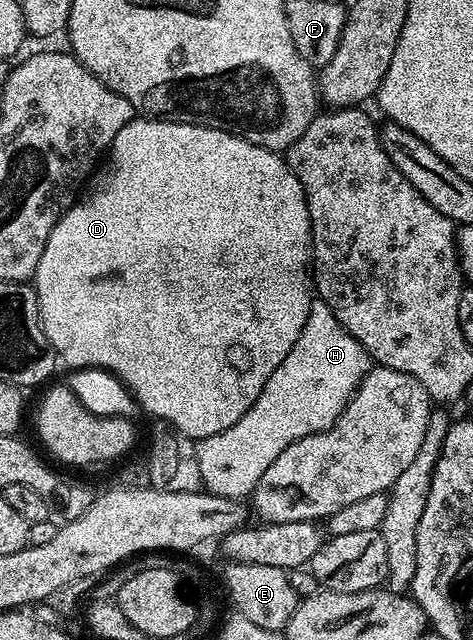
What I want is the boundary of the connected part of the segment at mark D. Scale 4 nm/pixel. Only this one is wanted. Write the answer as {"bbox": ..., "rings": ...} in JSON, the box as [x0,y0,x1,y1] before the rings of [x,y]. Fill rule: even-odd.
{"bbox":[32,117,312,441],"rings":[[[135,117],[131,123],[125,123],[120,129],[120,133],[116,133],[116,137],[110,143],[105,163],[97,172],[97,175],[99,174],[98,188],[90,192],[87,190],[74,206],[63,213],[60,221],[56,221],[56,225],[44,245],[44,253],[40,253],[40,261],[38,268],[34,270],[32,286],[34,292],[38,294],[38,312],[42,318],[44,333],[54,347],[55,356],[61,362],[63,359],[69,366],[68,368],[105,368],[111,374],[119,377],[130,389],[137,400],[137,406],[142,411],[146,410],[148,414],[163,419],[166,422],[163,424],[169,425],[178,434],[186,435],[197,441],[204,437],[212,437],[212,433],[224,433],[224,429],[232,429],[232,425],[236,425],[236,421],[240,421],[240,417],[244,417],[244,413],[248,413],[248,409],[252,409],[256,397],[260,397],[260,389],[264,389],[268,377],[272,377],[272,373],[276,373],[276,365],[280,365],[280,361],[284,361],[284,357],[288,357],[292,345],[296,345],[296,337],[300,337],[300,329],[304,329],[304,321],[308,321],[308,309],[312,302],[312,244],[310,242],[310,214],[304,197],[304,189],[279,152],[269,151],[252,141],[241,139],[238,135],[221,131],[215,127],[201,127],[195,123],[173,123],[171,119]]]}

